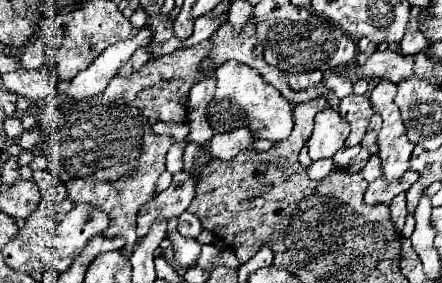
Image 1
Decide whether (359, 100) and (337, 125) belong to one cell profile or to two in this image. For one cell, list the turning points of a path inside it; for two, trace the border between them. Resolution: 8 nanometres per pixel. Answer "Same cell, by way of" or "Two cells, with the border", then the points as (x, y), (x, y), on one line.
Two cells, with the border (337, 110), (350, 123), (351, 127), (345, 146)

